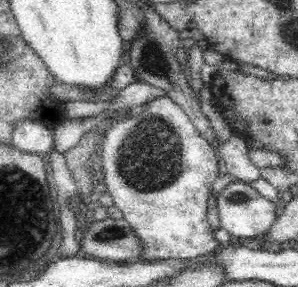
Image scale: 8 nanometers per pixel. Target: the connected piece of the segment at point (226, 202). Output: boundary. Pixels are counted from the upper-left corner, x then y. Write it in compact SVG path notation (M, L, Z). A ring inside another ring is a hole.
M233 182L226 185L216 194L217 209L220 219L220 227L223 227L234 237L242 237L244 241L247 239L256 239L265 235L270 226L275 222L279 214L279 210L268 200L254 190L250 184L242 182Z

